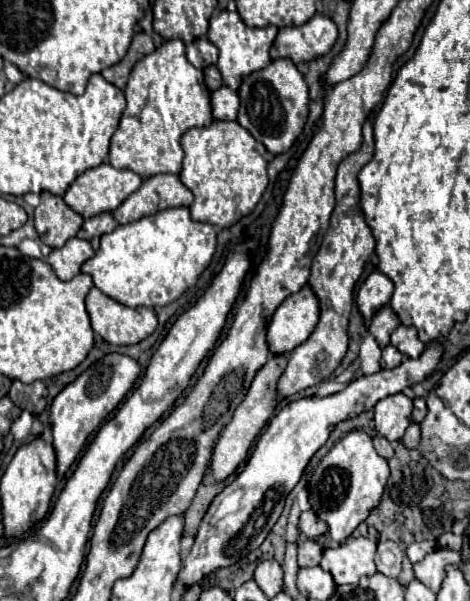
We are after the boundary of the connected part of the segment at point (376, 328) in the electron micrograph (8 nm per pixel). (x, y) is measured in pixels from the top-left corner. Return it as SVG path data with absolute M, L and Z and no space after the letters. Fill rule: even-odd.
M386 305L384 309L380 309L376 313L376 317L370 321L368 331L374 335L374 339L378 341L380 347L386 347L390 343L390 333L400 325L398 317L394 315L394 311Z

